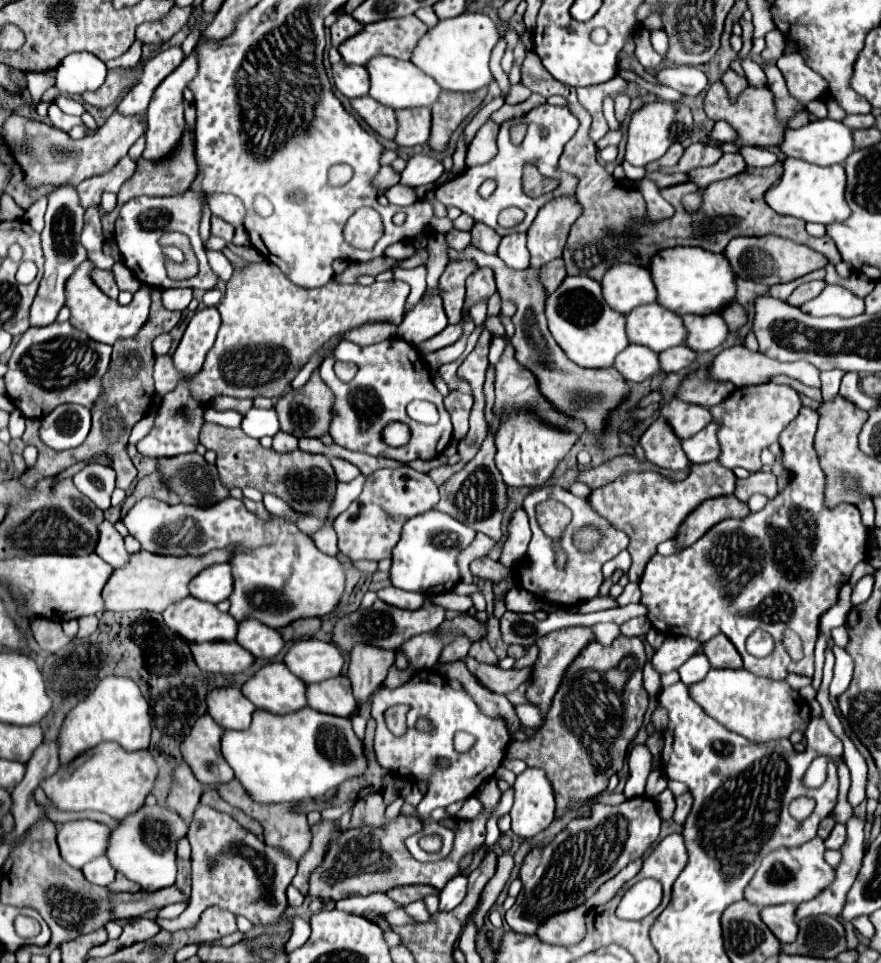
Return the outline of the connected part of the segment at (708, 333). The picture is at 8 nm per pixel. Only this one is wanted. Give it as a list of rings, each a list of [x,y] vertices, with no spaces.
[[[708,314],[708,316],[682,316],[684,324],[688,326],[688,342],[696,352],[708,352],[718,346],[722,346],[728,338],[728,324],[720,314]]]

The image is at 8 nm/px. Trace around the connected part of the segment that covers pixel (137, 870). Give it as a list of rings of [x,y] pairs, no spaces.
[[[142,806],[112,832],[106,856],[118,872],[138,882],[142,890],[160,890],[176,882],[176,842],[186,832],[188,824],[170,808]]]

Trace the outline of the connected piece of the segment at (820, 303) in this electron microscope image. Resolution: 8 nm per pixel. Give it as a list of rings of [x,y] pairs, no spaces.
[[[826,284],[826,288],[814,300],[800,306],[800,310],[810,316],[832,316],[834,312],[864,312],[864,300],[842,286]]]

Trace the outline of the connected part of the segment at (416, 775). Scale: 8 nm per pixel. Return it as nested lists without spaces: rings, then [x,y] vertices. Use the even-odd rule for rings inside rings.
[[[418,670],[410,682],[390,690],[388,686],[380,686],[372,694],[372,718],[376,720],[376,756],[378,762],[400,776],[406,776],[410,780],[422,780],[428,778],[428,792],[424,794],[422,802],[418,804],[418,814],[428,816],[434,808],[440,806],[450,806],[452,802],[466,800],[470,798],[482,780],[488,780],[488,776],[494,776],[496,766],[501,764],[505,757],[508,744],[510,744],[510,732],[506,726],[506,720],[496,716],[486,716],[472,696],[462,688],[454,690],[446,678],[434,670]],[[396,704],[408,704],[408,732],[404,736],[394,736],[386,726],[384,726],[384,710]],[[428,716],[434,722],[434,734],[422,734],[414,728],[416,718]],[[458,730],[464,730],[476,738],[472,750],[468,752],[456,752],[454,748],[454,734]],[[438,758],[448,758],[450,768],[440,770],[436,768]]]

